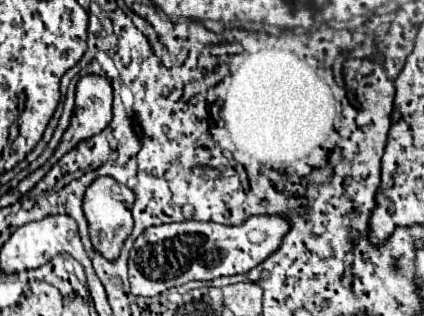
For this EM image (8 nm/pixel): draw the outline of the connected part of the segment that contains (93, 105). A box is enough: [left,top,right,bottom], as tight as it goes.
[17,75,113,195]

